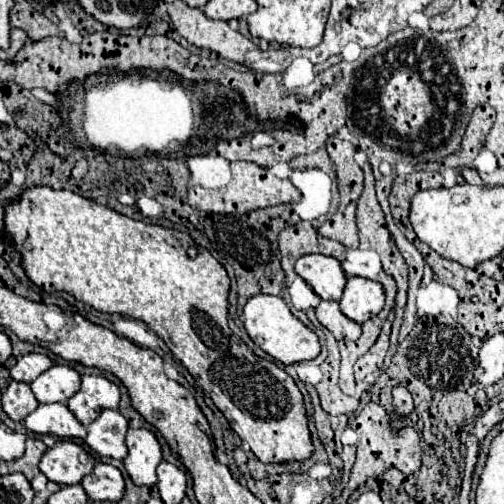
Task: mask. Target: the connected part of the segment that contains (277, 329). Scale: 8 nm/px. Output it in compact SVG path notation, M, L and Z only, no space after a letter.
M255 295L247 301L245 311L243 311L243 325L249 333L249 337L273 359L281 361L283 365L299 363L299 361L309 361L315 359L321 351L319 337L315 331L311 331L307 325L303 325L287 307L287 303L281 297L275 295Z

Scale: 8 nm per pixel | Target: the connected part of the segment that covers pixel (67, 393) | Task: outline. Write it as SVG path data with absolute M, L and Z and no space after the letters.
M53 365L31 383L31 389L39 403L67 401L81 389L81 375L69 365Z

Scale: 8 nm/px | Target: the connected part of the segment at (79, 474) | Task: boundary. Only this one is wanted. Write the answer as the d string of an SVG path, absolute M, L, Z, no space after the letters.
M59 441L55 447L47 449L39 465L47 479L59 485L81 483L81 479L89 475L93 467L95 459L73 441Z

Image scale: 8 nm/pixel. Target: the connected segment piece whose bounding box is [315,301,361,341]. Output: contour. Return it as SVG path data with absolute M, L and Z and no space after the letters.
M321 301L317 305L317 319L321 321L323 327L327 327L337 341L343 339L359 339L361 335L361 325L351 321L349 317L345 317L339 309L337 301Z

